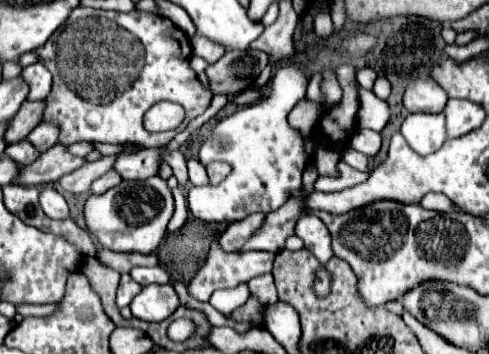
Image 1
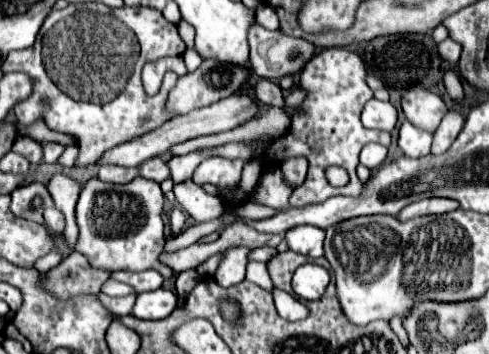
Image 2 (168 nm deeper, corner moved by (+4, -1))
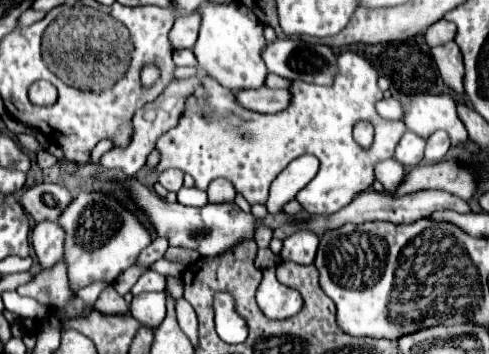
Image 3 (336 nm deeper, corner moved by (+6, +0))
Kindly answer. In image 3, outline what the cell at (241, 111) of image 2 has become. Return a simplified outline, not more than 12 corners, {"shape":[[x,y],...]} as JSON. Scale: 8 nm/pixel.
{"shape":[[237,90],[251,112],[275,114],[291,102],[289,90]]}

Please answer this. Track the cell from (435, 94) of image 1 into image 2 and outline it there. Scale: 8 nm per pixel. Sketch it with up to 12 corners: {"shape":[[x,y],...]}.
{"shape":[[409,89],[401,107],[409,123],[431,133],[449,111],[439,95]]}

